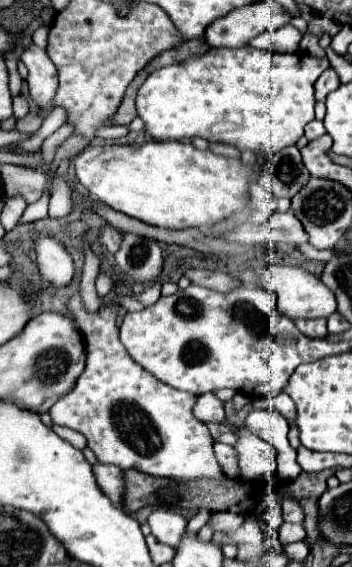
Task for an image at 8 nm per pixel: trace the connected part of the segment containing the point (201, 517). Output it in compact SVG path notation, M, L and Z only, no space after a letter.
M198 510L190 520L188 520L188 530L190 532L198 532L208 520L210 520L210 510Z

